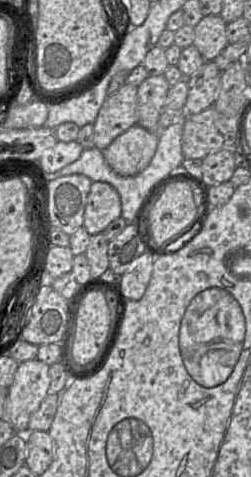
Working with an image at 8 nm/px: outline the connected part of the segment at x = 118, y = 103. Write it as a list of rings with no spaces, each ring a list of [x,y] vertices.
[[[125,83],[116,93],[107,96],[94,125],[94,146],[104,151],[119,135],[137,124],[137,87]]]

